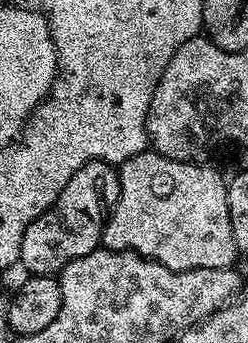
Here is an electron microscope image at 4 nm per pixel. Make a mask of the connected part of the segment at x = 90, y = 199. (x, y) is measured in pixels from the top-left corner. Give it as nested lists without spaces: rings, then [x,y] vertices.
[[[97,159],[81,167],[72,177],[72,181],[68,181],[68,185],[64,185],[60,197],[56,197],[53,205],[44,213],[40,213],[40,217],[36,217],[36,221],[32,221],[32,225],[28,225],[28,229],[24,229],[24,241],[20,245],[20,257],[18,258],[20,267],[23,267],[30,275],[54,277],[72,261],[76,261],[78,257],[84,257],[88,253],[99,250],[102,230],[106,228],[107,218],[119,197],[118,172],[111,164],[101,163]]]

